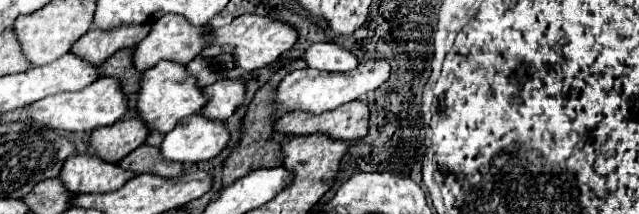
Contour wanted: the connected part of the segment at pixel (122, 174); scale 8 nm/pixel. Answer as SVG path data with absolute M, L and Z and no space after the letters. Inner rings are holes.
M92 153L70 155L58 179L70 193L110 193L120 189L134 173L120 169L116 163L106 163Z

